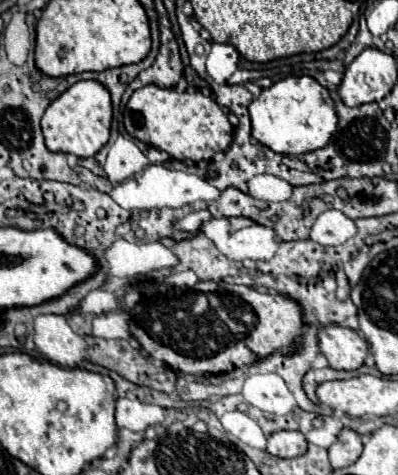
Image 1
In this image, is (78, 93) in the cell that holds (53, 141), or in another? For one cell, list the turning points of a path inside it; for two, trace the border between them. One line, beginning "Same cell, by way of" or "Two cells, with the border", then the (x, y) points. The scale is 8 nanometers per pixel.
Same cell, by way of (54, 144), (77, 112)

